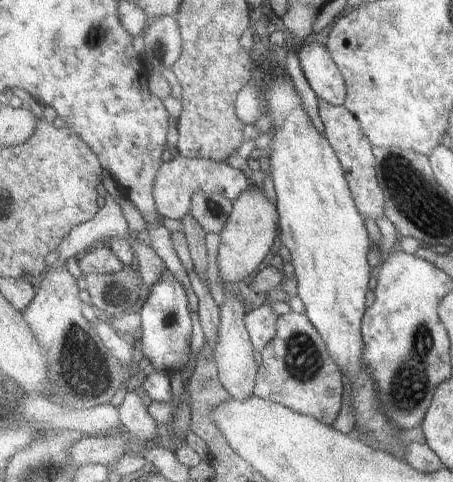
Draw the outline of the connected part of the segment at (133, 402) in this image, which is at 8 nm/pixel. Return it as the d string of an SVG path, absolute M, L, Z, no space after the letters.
M128 390L123 403L118 407L123 428L143 440L157 438L158 423L147 408L147 398L143 394L134 394Z

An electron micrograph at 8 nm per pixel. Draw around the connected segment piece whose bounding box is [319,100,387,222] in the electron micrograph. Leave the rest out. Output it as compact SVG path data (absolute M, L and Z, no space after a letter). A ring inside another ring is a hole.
M321 100L319 102L319 112L329 144L336 150L337 157L340 158L341 165L344 166L345 177L352 189L353 200L356 201L361 216L364 217L365 222L371 219L376 221L377 218L385 216L385 204L387 202L385 202L383 190L379 180L377 180L377 162L372 152L374 146L371 140L365 136L361 122L357 120L355 114L349 112L345 105L334 106Z

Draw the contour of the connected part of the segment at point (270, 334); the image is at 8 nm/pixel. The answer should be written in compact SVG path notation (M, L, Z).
M268 300L255 310L245 314L245 324L254 350L260 354L277 336L277 320L279 314L271 308Z

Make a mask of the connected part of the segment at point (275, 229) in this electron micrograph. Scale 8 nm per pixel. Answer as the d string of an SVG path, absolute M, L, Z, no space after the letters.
M249 188L239 200L234 202L234 210L224 232L220 233L218 246L219 274L228 287L235 287L240 281L248 281L261 262L271 252L277 236L279 236L280 216L265 192Z

